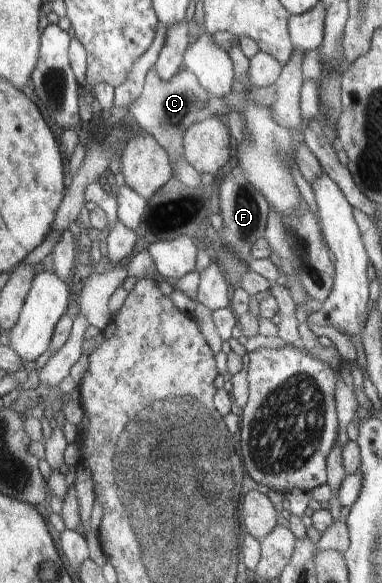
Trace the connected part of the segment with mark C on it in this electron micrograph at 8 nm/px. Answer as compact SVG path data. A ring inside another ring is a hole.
M151 67L147 71L141 95L133 101L133 105L129 105L128 112L133 115L135 123L142 131L151 135L161 145L161 149L166 150L173 166L177 159L184 157L183 135L191 125L200 122L206 116L205 105L209 99L209 91L201 87L201 83L191 71L182 68L169 81L163 81L155 73L155 67Z

